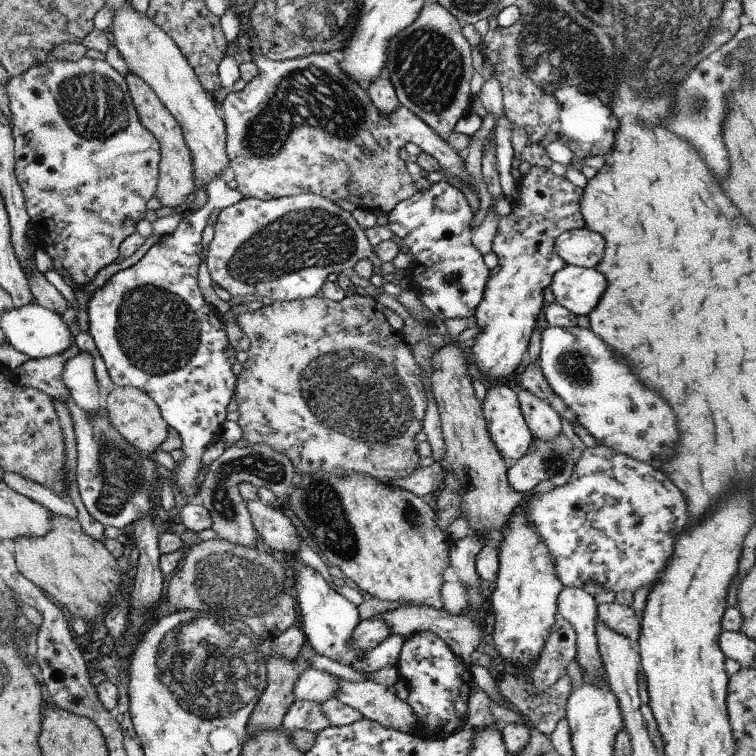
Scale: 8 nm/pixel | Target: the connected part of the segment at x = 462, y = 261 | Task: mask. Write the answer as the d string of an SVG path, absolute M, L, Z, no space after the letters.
M445 179L424 191L416 191L388 213L388 227L410 248L414 260L406 269L409 288L426 309L442 322L446 318L470 318L484 298L490 271L483 254L473 245L470 222L474 212L464 194Z

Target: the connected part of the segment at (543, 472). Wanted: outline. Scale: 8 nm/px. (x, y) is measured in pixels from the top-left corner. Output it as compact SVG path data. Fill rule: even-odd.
M563 433L551 441L533 438L533 442L535 444L531 445L525 455L519 458L511 469L507 469L507 479L510 486L516 492L526 495L530 494L534 490L534 486L542 480L551 480L555 487L563 487L568 484L579 455L572 450L572 442Z

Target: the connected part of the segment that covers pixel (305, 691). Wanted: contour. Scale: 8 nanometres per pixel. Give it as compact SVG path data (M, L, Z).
M308 667L295 686L295 698L323 703L333 699L339 691L339 680L334 675Z

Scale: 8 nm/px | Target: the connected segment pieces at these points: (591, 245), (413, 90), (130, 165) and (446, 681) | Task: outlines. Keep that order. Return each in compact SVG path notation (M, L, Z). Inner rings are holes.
M586 226L572 229L555 240L555 252L566 265L597 268L604 256L604 238Z
M438 2L422 7L416 20L404 27L387 44L388 78L393 84L400 104L419 116L438 136L447 140L453 132L456 122L469 111L472 102L470 80L474 76L471 46L462 35L462 24Z
M84 57L77 61L65 61L45 58L39 65L34 65L26 72L11 77L6 88L12 113L11 129L15 144L15 175L24 195L25 207L31 218L32 229L38 239L37 242L45 246L50 258L52 258L54 270L75 292L86 286L102 268L120 260L119 246L128 236L136 232L136 224L140 220L144 220L144 214L148 210L146 204L150 198L155 196L157 189L161 159L160 145L152 132L142 126L126 79L111 67L106 59L96 60Z
M420 631L405 639L396 664L400 678L404 680L410 691L406 702L417 716L414 732L423 739L445 739L461 724L465 725L469 698L475 685L466 664L437 634Z

